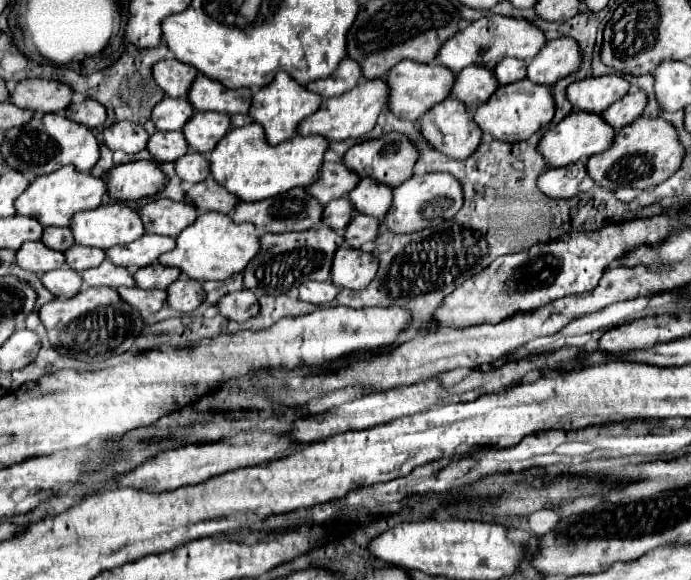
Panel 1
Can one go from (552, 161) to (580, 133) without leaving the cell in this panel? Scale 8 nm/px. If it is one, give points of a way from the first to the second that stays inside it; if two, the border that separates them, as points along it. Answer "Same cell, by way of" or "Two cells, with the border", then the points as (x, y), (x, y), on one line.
Same cell, by way of (571, 150)

